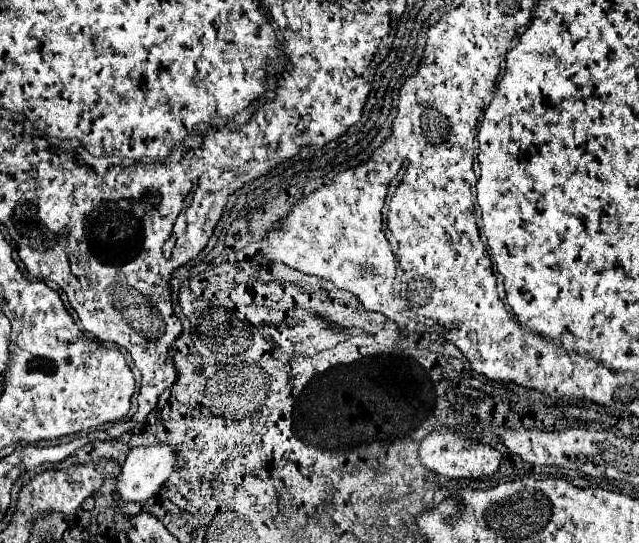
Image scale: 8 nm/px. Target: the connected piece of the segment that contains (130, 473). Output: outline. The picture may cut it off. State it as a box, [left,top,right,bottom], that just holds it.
[116,444,176,502]

